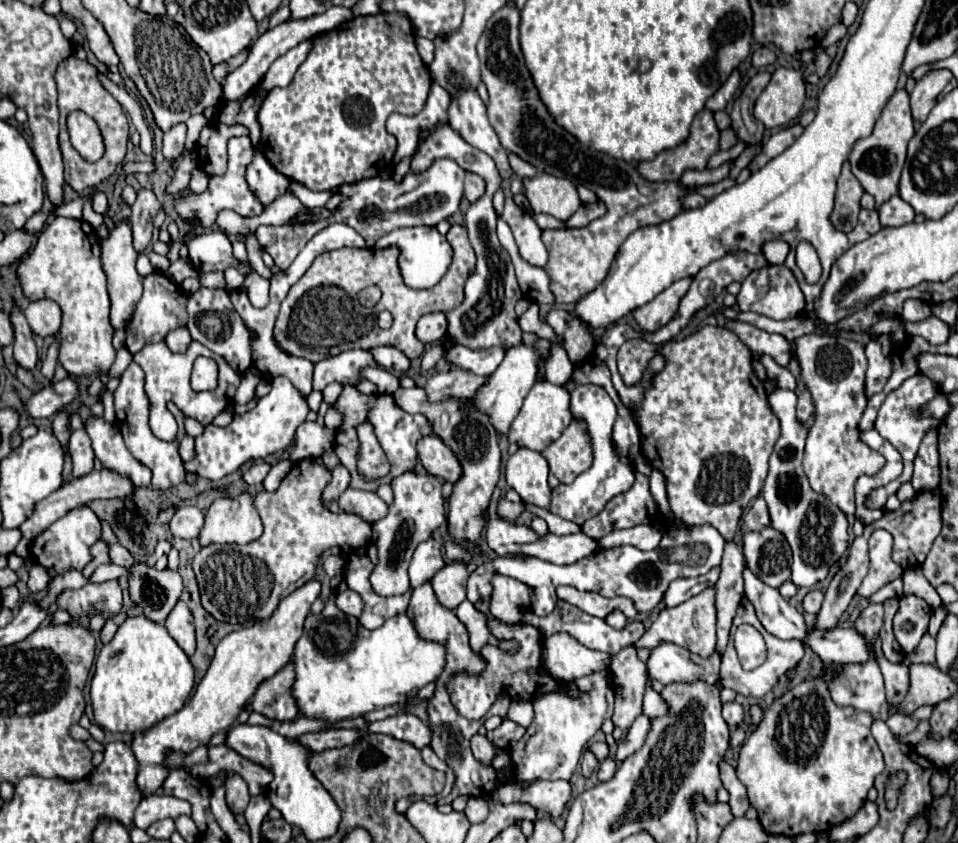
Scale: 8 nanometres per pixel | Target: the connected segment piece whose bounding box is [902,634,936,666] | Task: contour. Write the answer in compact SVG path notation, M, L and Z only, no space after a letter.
M924 634L920 644L910 654L904 654L902 664L904 666L910 666L910 664L934 664L934 650L936 650L936 640L930 634Z

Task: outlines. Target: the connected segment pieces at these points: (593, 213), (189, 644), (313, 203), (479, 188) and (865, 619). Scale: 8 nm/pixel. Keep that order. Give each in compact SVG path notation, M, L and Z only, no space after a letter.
M600 200L594 204L582 204L564 224L566 224L566 228L582 228L582 226L588 226L592 220L604 216L604 212L606 212L606 208Z
M180 600L174 610L168 614L166 618L166 630L168 634L178 642L178 646L188 654L192 656L194 654L194 648L196 648L196 638L194 638L194 618L188 610L188 606Z
M290 180L290 186L288 186L288 192L294 194L308 208L322 208L328 202L328 198L332 196L332 192L312 192L312 190L304 188L304 184L292 182L292 180Z
M466 172L466 180L464 180L464 196L470 200L470 202L476 202L486 190L486 184L484 184L484 178L474 174L474 172Z
M870 604L868 608L864 608L860 612L860 616L854 622L854 630L860 632L866 638L870 648L874 646L874 642L878 638L878 632L882 628L882 614L884 614L882 604Z

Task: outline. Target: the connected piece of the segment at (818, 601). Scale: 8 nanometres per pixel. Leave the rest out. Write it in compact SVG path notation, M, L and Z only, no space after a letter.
M810 590L806 596L804 596L804 610L810 612L810 614L818 614L820 612L820 606L822 606L822 600L824 600L824 594L820 590Z

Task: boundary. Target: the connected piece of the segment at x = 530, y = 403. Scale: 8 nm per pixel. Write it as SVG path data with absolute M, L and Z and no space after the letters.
M538 380L532 390L528 392L520 414L512 422L512 430L508 432L508 440L518 444L520 448L530 448L536 452L542 452L550 442L558 440L564 428L572 422L570 416L570 394L556 384L550 384L548 380Z

